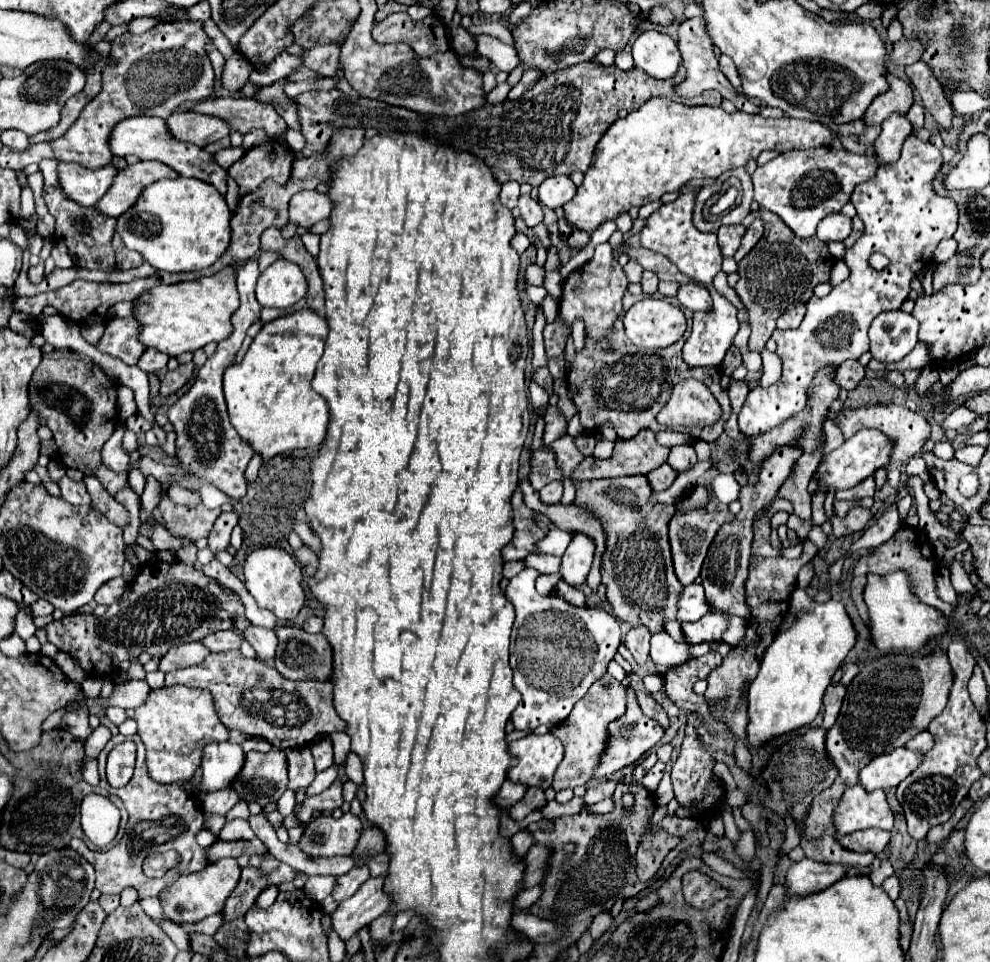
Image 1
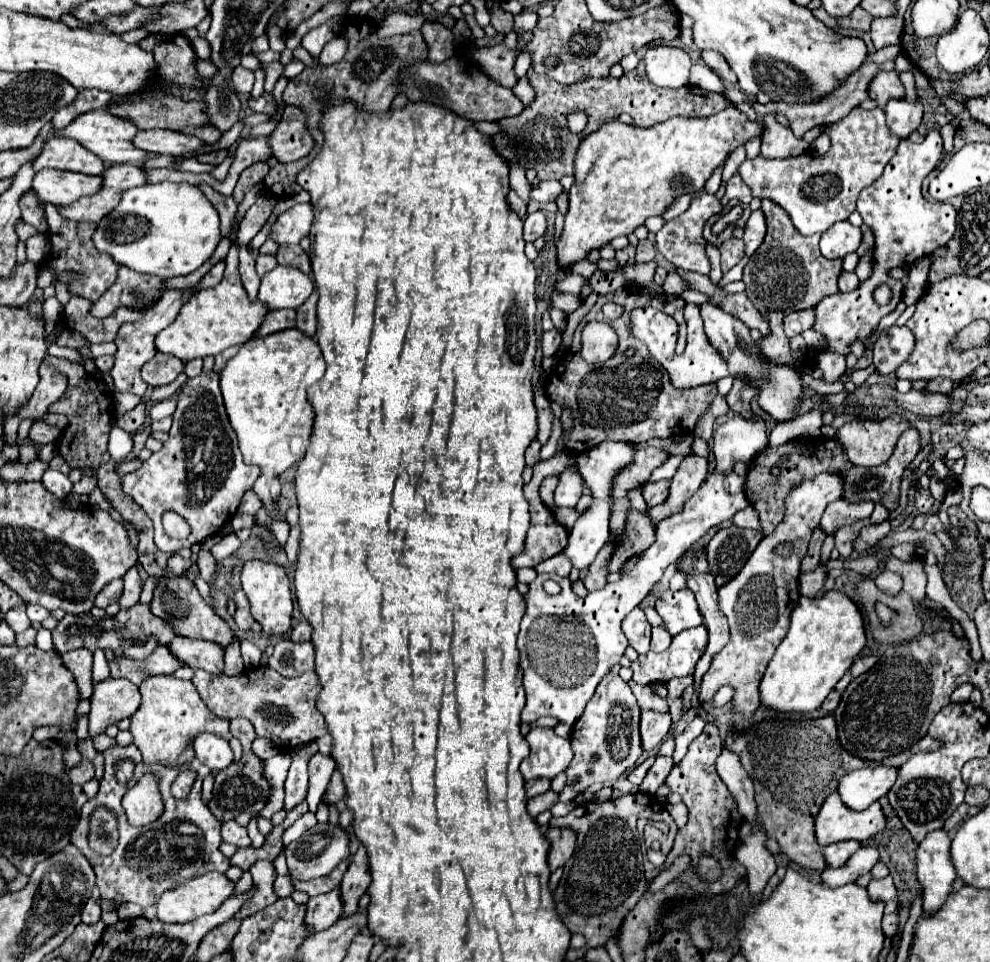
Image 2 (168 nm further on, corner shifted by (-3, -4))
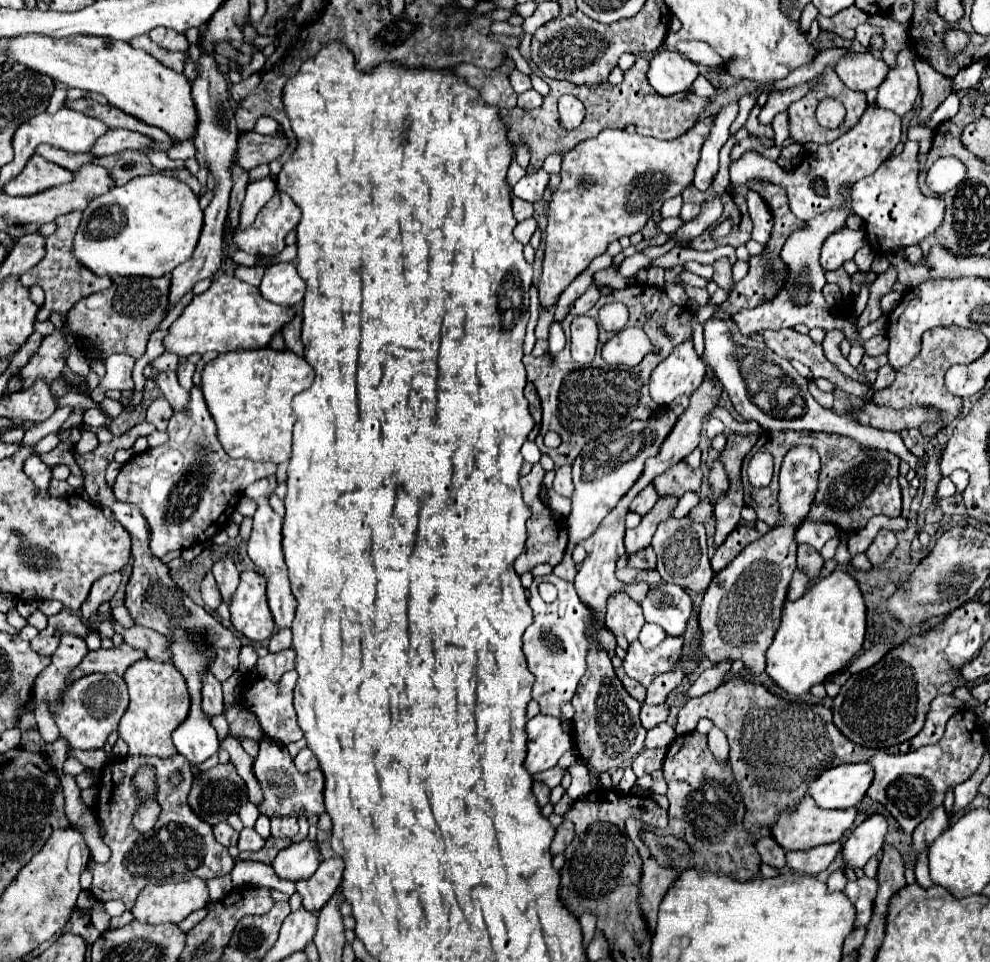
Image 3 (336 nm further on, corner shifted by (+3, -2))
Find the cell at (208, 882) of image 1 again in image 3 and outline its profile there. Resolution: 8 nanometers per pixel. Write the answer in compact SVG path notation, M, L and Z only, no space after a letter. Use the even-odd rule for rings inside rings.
M192 877L182 883L146 885L132 907L136 921L144 923L180 923L192 911L202 909L208 903L206 881Z

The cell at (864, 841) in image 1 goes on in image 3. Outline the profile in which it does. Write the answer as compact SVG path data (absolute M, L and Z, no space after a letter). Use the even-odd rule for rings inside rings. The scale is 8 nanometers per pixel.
M828 843L806 851L788 851L786 865L792 871L804 873L804 875L816 875L820 871L826 871L826 867L834 861L838 849L840 849L840 843Z

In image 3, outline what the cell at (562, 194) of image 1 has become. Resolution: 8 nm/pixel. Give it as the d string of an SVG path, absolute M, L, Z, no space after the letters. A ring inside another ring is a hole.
M536 169L536 171L528 171L514 187L514 195L524 199L524 201L530 201L530 203L536 203L542 199L544 195L544 189L548 185L548 173L544 169Z

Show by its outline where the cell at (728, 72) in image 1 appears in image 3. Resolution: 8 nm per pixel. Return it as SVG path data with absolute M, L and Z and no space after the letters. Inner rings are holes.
M678 41L676 51L692 63L700 63L712 69L718 69L722 63L722 59L714 53L714 49L710 49L708 43L702 41Z

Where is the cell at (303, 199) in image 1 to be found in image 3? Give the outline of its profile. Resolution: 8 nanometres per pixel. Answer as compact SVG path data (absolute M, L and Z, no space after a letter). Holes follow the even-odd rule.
M276 193L256 215L254 223L246 229L236 229L232 241L238 249L250 255L276 255L286 243L284 237L296 229L300 221L300 209L286 193Z

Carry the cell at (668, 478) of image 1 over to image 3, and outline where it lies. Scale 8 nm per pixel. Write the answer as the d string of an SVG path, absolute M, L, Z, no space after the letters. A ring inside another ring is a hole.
M648 485L648 487L644 487L644 489L636 495L636 499L628 505L628 511L634 511L634 513L638 513L638 515L646 515L646 513L656 505L656 501L658 501L658 493L656 493L656 489L654 489L652 485Z

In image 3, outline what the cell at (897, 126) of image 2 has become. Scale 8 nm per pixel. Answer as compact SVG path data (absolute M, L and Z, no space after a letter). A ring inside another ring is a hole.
M904 49L896 57L896 65L888 71L888 77L878 87L876 103L878 107L890 109L896 115L904 115L912 109L914 99L918 97L918 75L914 69L916 53Z

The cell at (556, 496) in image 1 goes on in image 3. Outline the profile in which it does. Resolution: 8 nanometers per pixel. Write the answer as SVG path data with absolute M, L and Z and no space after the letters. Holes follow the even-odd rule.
M558 467L556 469L556 477L554 477L554 491L564 495L564 497L570 497L572 495L572 475L570 475L570 467Z

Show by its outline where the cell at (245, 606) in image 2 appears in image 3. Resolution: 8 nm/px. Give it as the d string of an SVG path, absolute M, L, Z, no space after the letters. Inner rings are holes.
M230 555L218 559L214 565L212 565L212 573L216 577L216 583L218 583L218 589L222 593L222 599L226 603L230 603L232 599L232 593L236 591L238 587L238 569L234 565L234 559Z

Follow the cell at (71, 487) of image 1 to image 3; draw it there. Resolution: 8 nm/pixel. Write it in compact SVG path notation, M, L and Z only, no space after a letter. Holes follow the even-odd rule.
M32 455L32 457L28 457L28 461L24 461L24 473L34 481L36 487L40 487L44 491L48 489L52 473L50 473L50 467L44 465L38 455Z

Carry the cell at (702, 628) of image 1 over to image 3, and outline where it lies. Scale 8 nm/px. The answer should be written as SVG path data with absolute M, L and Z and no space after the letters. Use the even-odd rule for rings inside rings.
M666 637L666 641L662 641L656 649L650 651L646 651L638 641L634 641L628 647L628 655L624 657L622 667L628 673L628 677L648 687L656 675L672 671L674 661L682 655L682 649L682 637Z

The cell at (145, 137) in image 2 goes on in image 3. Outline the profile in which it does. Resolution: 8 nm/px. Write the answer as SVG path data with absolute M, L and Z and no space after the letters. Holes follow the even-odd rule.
M108 129L100 141L96 141L96 145L92 145L90 153L92 155L112 155L112 153L120 153L126 149L136 149L136 151L148 151L154 147L154 141L150 141L150 137L136 133L136 131L128 131L128 129Z

